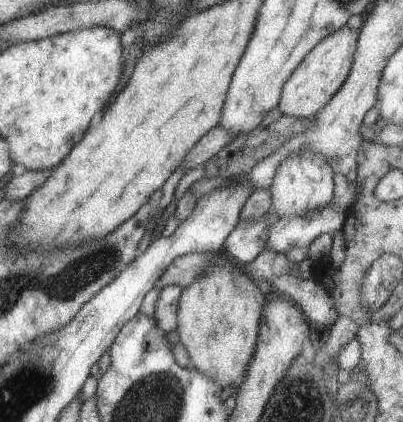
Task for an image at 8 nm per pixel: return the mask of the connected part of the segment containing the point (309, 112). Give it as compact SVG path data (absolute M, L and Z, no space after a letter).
M344 25L336 32L325 36L296 65L280 91L278 110L282 115L294 118L310 118L315 115L332 98L332 95L346 80L356 50L359 30Z

